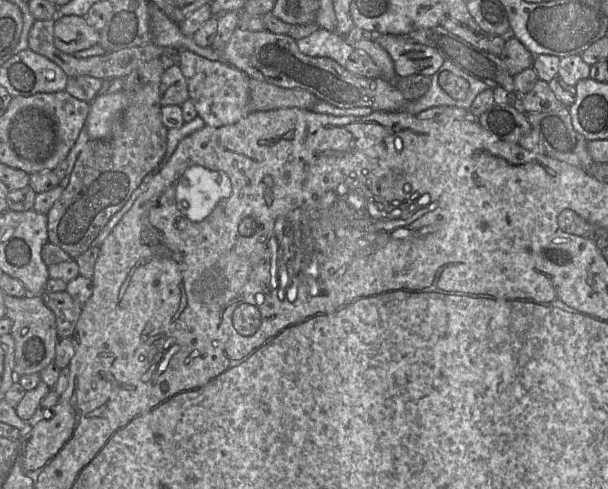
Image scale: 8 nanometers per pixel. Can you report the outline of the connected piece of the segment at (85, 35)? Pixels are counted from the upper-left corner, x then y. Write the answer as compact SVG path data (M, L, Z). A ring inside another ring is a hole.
M61 16L54 20L53 38L57 49L73 55L99 44L100 31L93 28L84 16Z

